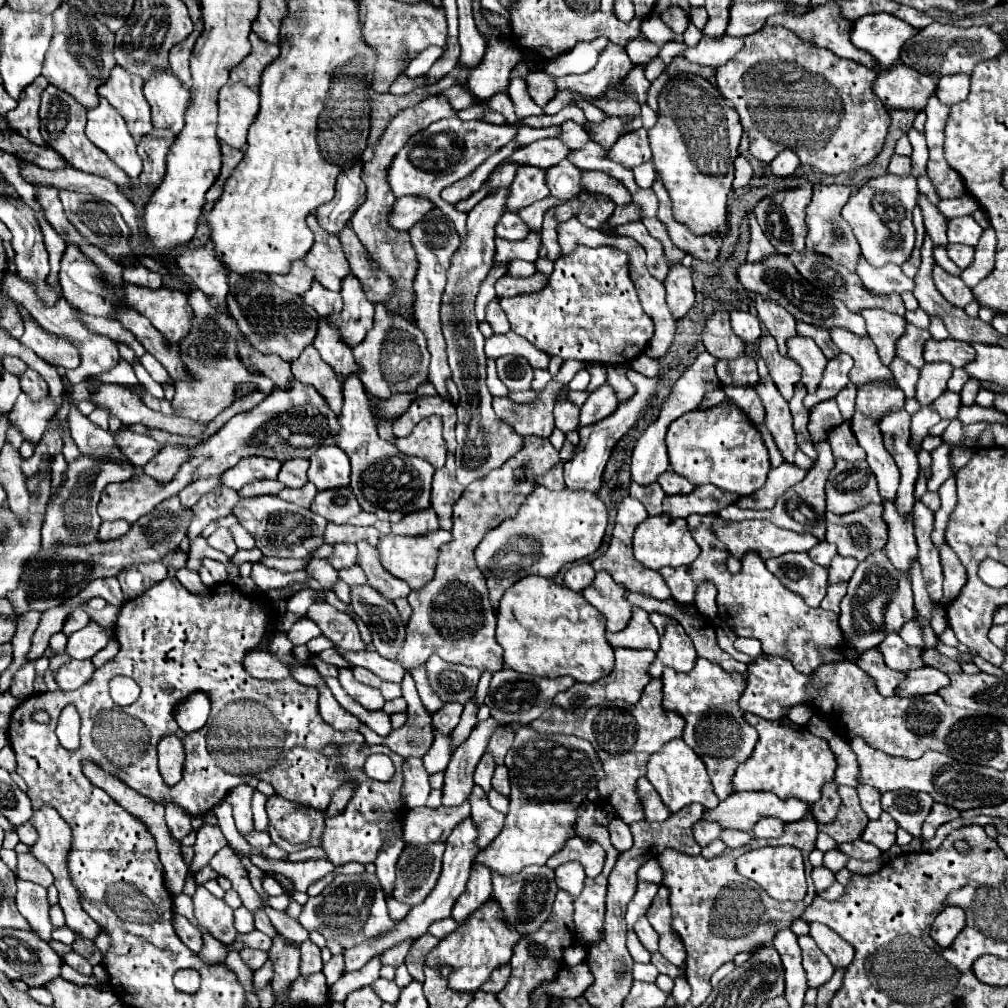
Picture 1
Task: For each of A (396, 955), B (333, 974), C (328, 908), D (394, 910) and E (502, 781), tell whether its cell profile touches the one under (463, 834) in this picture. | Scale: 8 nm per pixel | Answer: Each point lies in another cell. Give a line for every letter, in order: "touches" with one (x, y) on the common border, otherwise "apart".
A: touches (395, 946)
B: touches (344, 962)
C: touches (372, 937)
D: touches (405, 914)
E: apart

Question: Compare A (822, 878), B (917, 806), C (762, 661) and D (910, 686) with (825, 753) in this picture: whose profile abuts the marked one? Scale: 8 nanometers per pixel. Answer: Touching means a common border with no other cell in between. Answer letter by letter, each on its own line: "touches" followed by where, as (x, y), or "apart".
A: apart
B: apart
C: touches (764, 717)
D: apart

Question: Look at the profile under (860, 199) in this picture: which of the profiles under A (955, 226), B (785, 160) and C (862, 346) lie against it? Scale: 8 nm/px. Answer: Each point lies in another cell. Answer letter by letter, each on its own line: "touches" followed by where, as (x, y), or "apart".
A: apart
B: apart
C: apart

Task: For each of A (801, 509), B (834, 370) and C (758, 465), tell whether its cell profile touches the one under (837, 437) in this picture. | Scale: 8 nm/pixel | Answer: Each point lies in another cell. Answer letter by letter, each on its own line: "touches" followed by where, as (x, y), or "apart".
A: touches (831, 449)
B: apart
C: apart

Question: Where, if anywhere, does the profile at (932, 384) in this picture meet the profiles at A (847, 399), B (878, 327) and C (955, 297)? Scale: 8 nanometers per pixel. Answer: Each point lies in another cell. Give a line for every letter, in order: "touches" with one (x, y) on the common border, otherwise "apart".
A: apart
B: apart
C: apart

